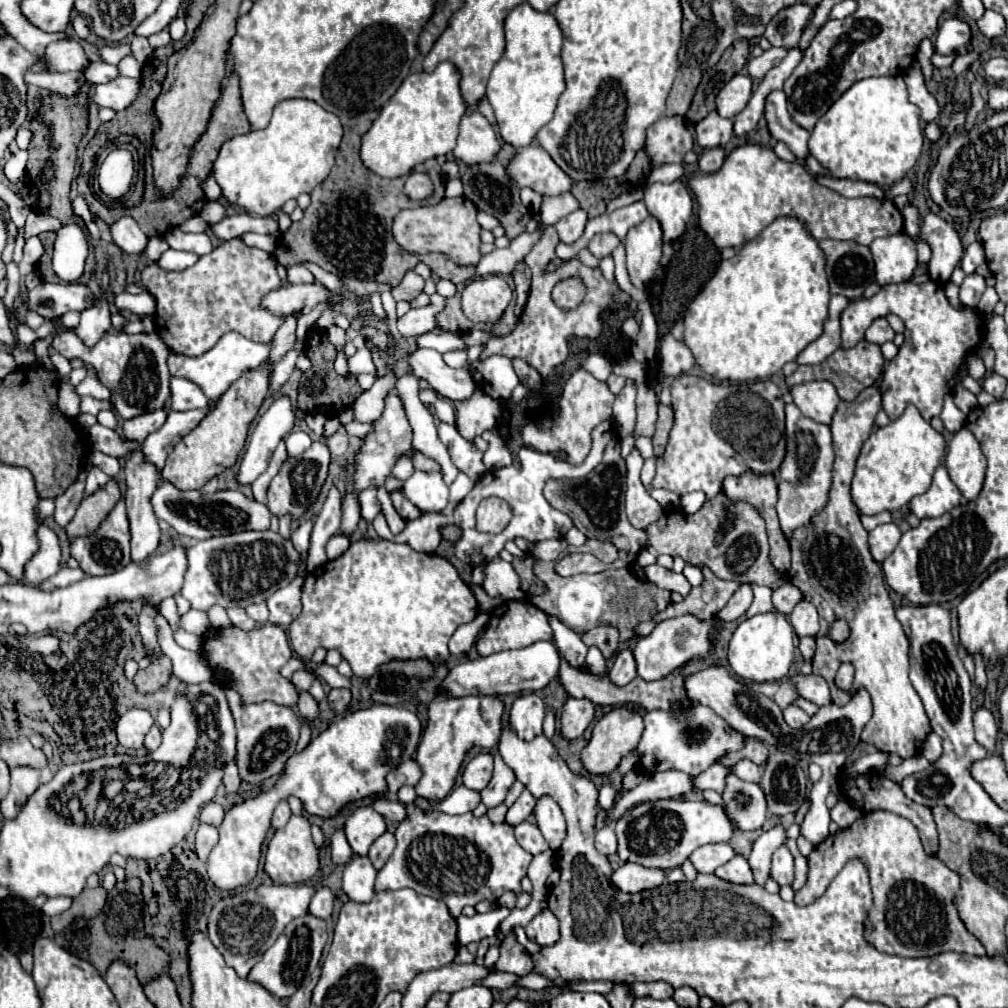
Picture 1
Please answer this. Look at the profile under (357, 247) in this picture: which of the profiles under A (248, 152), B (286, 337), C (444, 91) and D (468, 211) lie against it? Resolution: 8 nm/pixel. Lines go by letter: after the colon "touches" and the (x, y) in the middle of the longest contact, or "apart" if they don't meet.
A: touches (334, 159)
B: apart
C: touches (362, 161)
D: touches (423, 253)

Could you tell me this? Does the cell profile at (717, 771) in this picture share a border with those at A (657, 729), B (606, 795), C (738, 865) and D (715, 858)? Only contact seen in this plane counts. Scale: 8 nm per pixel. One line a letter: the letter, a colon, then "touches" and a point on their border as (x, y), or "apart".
A: touches (707, 768)
B: apart
C: apart
D: apart

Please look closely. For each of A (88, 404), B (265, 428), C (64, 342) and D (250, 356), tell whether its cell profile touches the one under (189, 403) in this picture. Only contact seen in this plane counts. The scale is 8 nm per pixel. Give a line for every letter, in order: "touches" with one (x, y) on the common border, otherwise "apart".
A: apart
B: apart
C: touches (170, 392)
D: touches (194, 384)

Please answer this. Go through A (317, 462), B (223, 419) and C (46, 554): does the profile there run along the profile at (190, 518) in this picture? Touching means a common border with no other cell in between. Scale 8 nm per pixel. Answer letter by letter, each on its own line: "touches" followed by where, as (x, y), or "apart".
A: touches (268, 508)
B: touches (177, 488)
C: apart

